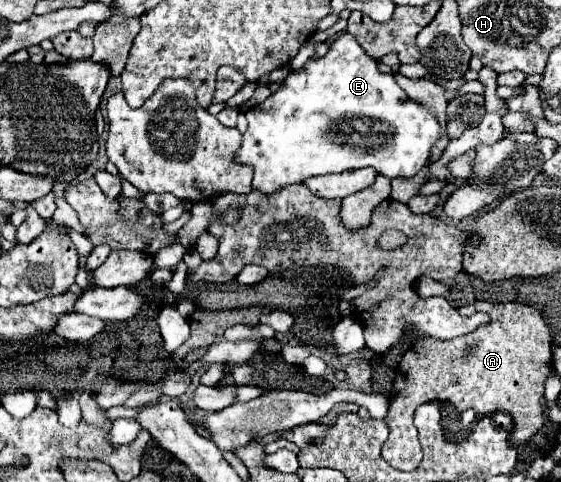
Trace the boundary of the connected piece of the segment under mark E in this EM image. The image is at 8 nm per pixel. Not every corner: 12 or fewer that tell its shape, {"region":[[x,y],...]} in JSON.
{"region":[[342,32],[246,112],[234,160],[274,194],[412,178],[430,110]]}

